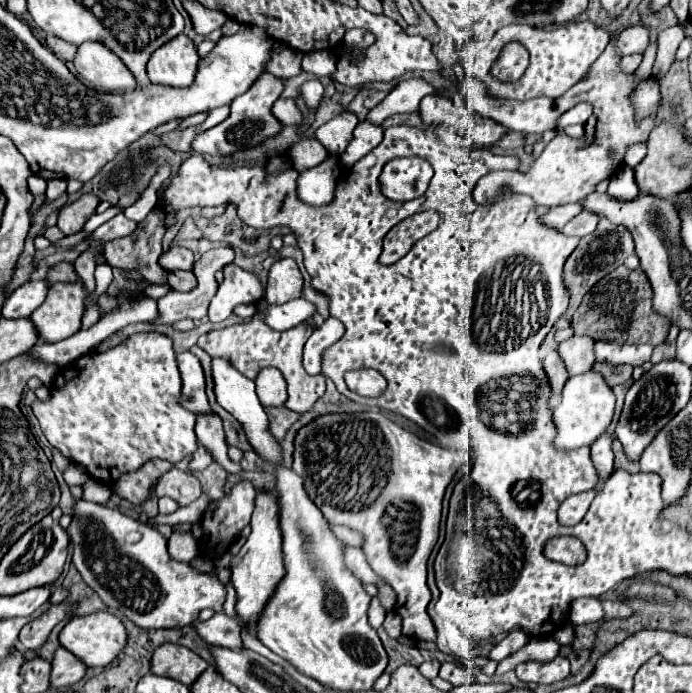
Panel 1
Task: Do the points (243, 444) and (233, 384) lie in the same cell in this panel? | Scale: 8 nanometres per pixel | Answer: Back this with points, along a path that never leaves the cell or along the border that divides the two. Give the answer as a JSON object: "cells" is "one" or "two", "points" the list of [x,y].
{"cells":"two","points":[[228,412],[244,425],[244,430],[247,432],[253,451]]}

